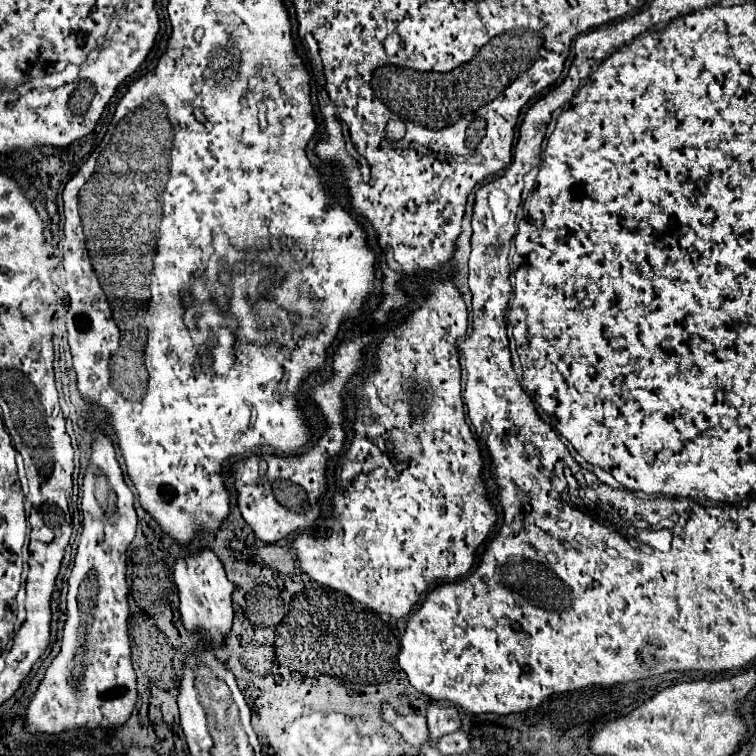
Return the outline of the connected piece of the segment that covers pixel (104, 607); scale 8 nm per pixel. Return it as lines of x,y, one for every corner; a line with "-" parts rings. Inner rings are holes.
95,428
91,442
91,458
83,478
83,496
81,496
81,512
83,512
83,530
73,562
73,570
69,576
69,592
67,592
67,620
63,630
61,652
47,668
43,682
35,698
27,708
27,730
31,732
47,732
59,734
61,730
71,728
109,728
123,724
131,712
137,698
137,676
131,666
131,646
129,646
129,606
127,606
127,580
125,580
125,550
135,536
137,514
133,508
133,492
127,488
123,480
123,470
117,462
113,440
101,430

